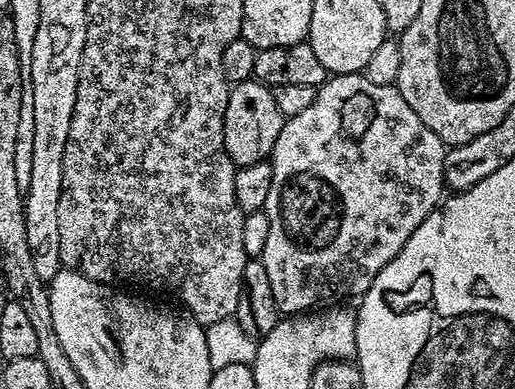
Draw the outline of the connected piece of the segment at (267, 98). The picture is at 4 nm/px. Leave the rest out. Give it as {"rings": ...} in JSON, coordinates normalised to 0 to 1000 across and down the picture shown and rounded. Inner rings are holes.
{"rings":[[[499,203],[460,211],[443,244],[443,275],[435,285],[435,373],[439,396],[468,429],[518,411],[532,391],[532,370],[548,334],[550,296],[536,275],[532,231]]]}

